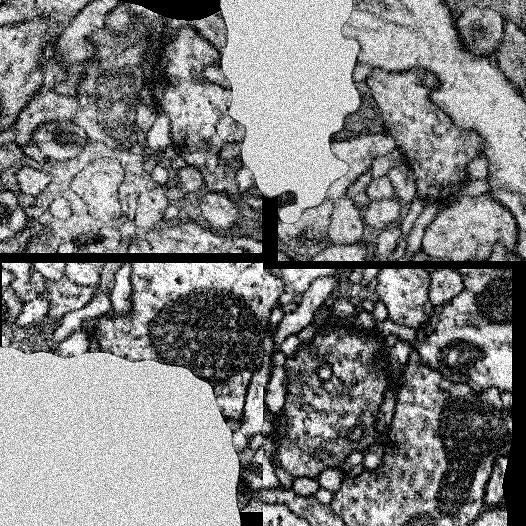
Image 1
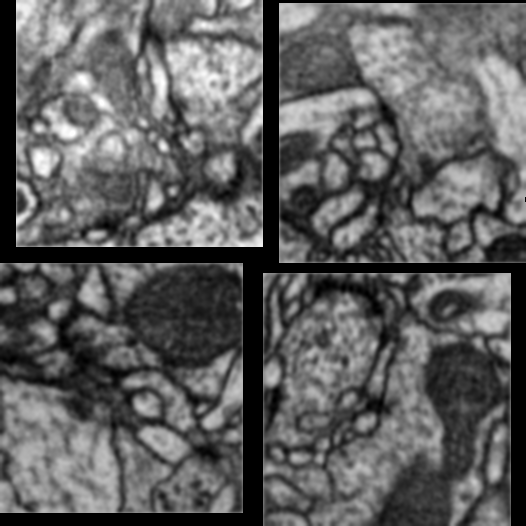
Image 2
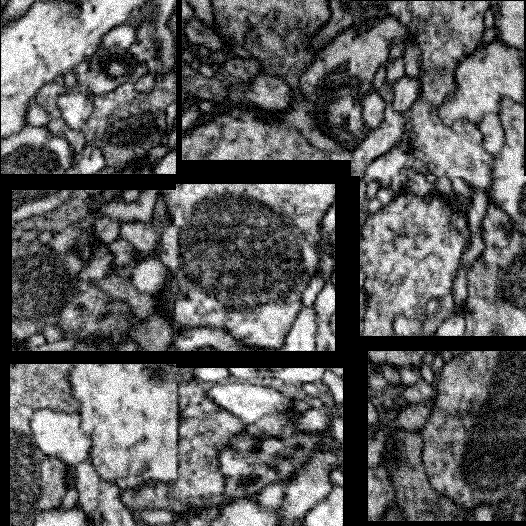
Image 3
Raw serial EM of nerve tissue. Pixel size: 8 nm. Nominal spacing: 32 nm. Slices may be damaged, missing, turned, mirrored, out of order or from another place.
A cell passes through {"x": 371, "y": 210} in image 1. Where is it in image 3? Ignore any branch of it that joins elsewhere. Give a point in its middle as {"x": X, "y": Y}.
{"x": 406, "y": 92}

